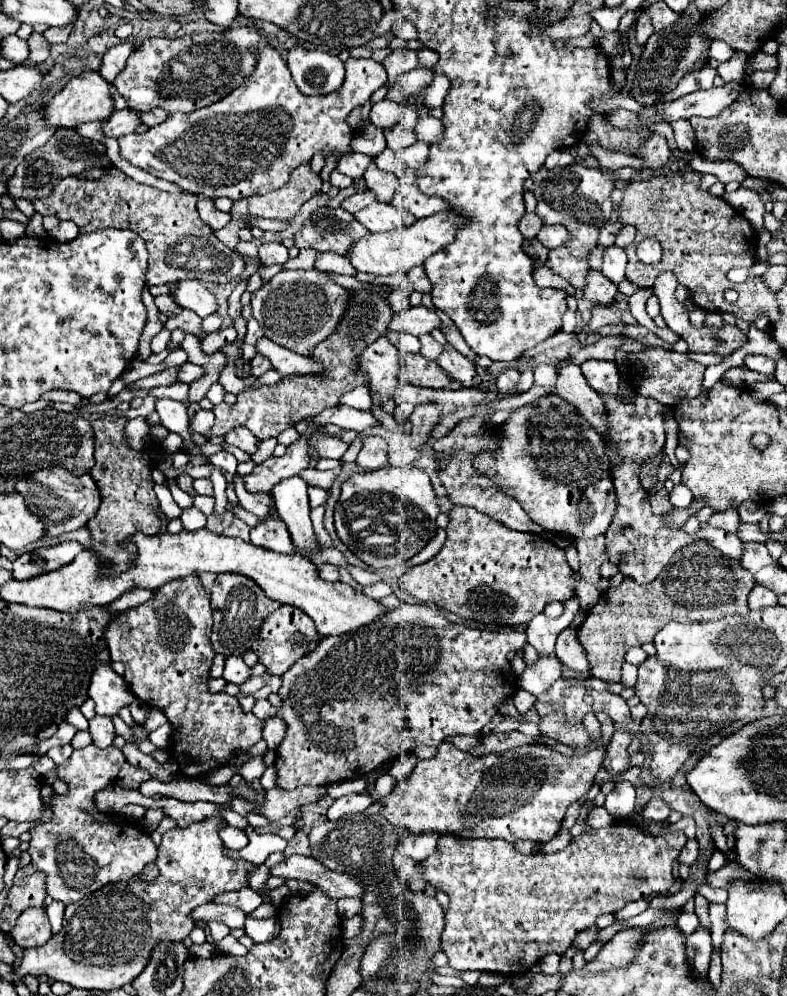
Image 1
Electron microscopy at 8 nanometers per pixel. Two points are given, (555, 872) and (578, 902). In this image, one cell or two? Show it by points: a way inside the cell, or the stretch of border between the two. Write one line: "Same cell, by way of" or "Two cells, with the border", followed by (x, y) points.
Same cell, by way of (579, 896)

